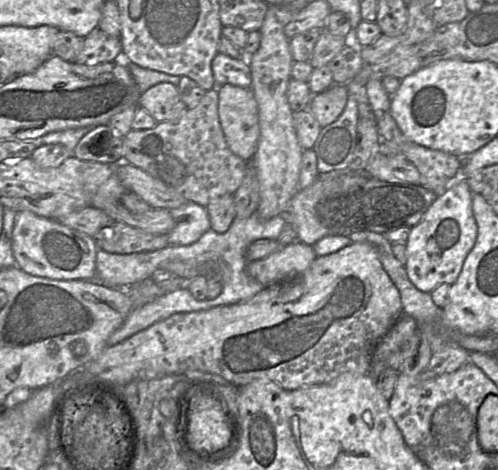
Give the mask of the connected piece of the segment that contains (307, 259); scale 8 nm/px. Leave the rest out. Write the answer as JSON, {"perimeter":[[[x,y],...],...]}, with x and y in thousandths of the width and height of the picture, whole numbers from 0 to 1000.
{"perimeter":[[[594,513],[532,549],[500,555],[494,577],[500,587],[538,609],[600,587],[635,547],[624,521]]]}

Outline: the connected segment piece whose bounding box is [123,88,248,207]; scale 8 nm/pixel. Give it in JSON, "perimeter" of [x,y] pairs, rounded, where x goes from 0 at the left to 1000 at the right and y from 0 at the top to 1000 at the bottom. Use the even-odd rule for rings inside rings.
{"perimeter":[[[438,187],[416,194],[396,226],[353,257],[321,260],[293,277],[265,274],[247,294],[247,334],[333,402],[408,440],[452,413],[470,413],[498,360],[498,347],[472,330],[454,302],[440,253]]]}

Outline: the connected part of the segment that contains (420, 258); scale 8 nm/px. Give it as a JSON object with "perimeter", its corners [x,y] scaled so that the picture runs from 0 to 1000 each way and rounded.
{"perimeter":[[[938,383],[908,387],[894,406],[880,413],[845,470],[825,485],[815,515],[813,572],[821,596],[839,617],[863,623],[886,604],[908,606],[916,600],[958,509],[948,413]]]}

